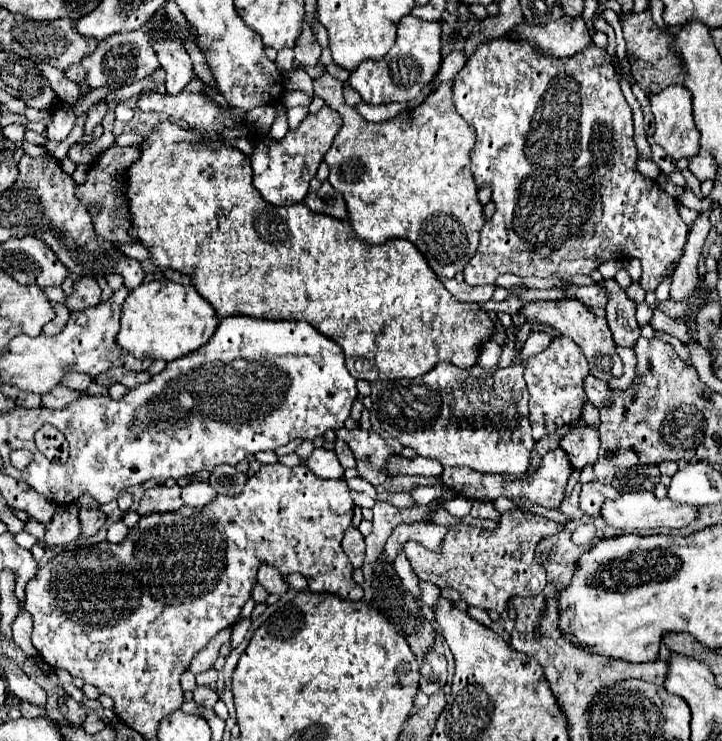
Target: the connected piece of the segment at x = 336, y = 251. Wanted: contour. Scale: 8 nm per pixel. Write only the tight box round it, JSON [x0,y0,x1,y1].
[126,121,494,381]

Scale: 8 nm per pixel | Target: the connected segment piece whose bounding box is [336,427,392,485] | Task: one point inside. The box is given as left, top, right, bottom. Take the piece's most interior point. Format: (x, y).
(370, 450)

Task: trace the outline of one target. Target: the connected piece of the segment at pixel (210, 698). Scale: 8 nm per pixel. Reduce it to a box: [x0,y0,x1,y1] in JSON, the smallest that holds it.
[194,687,218,709]

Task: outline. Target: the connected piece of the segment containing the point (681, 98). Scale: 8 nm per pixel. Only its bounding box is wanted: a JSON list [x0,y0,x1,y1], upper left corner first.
[650,85,700,161]

